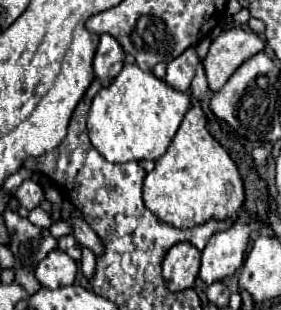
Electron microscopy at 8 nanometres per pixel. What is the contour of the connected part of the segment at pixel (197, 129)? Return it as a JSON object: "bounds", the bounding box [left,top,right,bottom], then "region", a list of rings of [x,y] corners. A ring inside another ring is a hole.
{"bounds":[144,38,244,229],"region":[[[204,38],[195,47],[199,64],[190,87],[191,95],[196,100],[195,105],[186,113],[166,153],[160,159],[156,159],[154,171],[150,171],[144,179],[146,207],[160,221],[176,229],[190,229],[196,225],[204,225],[210,219],[216,219],[216,221],[230,219],[240,211],[244,203],[244,185],[242,185],[238,167],[230,159],[226,149],[208,133],[206,117],[200,106],[209,90],[202,62],[210,45],[211,40]]]}

